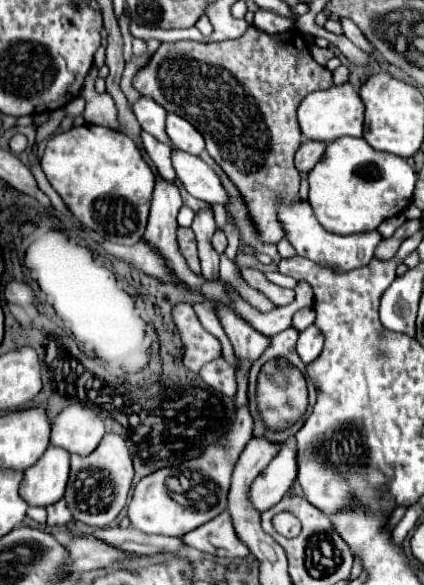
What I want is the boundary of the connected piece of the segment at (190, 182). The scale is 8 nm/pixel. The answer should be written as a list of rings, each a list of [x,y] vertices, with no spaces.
[[[174,149],[172,167],[176,171],[176,179],[184,185],[184,189],[192,197],[202,199],[206,203],[220,203],[220,205],[228,201],[228,193],[224,191],[216,173],[200,157]]]

